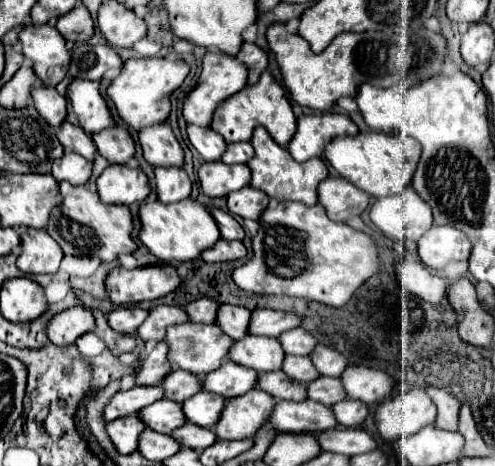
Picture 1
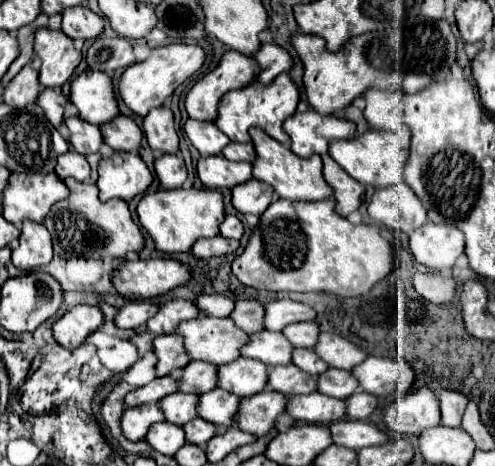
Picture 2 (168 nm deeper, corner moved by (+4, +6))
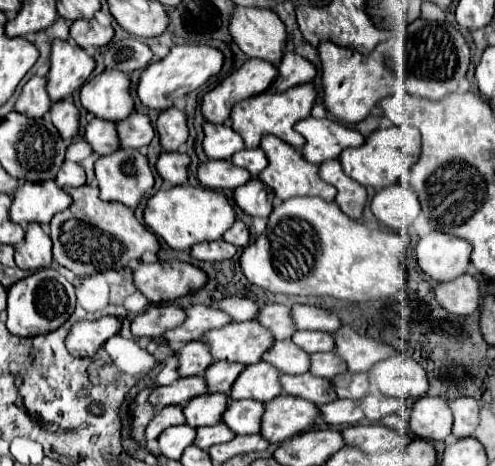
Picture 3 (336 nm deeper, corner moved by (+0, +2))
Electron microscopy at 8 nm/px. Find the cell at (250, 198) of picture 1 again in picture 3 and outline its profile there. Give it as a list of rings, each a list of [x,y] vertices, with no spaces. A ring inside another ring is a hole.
[[[255,177],[237,187],[233,197],[235,203],[251,217],[267,217],[273,211],[273,191]]]

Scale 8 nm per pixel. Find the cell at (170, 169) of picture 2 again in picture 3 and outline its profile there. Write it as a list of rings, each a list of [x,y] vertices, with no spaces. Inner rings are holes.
[[[161,151],[157,159],[157,173],[171,185],[183,185],[189,177],[189,155],[179,151]]]

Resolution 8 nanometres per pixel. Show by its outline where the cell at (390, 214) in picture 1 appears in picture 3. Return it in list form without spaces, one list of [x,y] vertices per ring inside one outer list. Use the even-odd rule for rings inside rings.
[[[389,185],[375,193],[371,211],[387,227],[399,233],[407,233],[409,225],[421,213],[421,205],[409,185]]]

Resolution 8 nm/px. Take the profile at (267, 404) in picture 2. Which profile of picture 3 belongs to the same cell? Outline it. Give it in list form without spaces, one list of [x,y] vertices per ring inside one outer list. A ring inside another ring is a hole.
[[[281,395],[265,403],[261,435],[269,443],[281,443],[297,433],[309,431],[319,417],[319,407],[307,399]]]

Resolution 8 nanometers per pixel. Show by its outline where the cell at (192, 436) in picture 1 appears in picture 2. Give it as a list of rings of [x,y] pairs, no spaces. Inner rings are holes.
[[[195,417],[193,421],[189,421],[189,423],[183,425],[183,431],[185,431],[185,437],[187,437],[189,443],[203,447],[209,439],[213,439],[215,425],[209,423],[209,421],[203,421],[199,417]]]

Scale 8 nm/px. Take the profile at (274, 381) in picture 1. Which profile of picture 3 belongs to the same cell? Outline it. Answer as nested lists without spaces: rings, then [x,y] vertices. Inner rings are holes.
[[[311,373],[303,375],[281,375],[281,385],[287,395],[297,395],[307,401],[313,401],[315,405],[325,405],[329,401],[337,399],[337,393],[331,385],[331,381],[315,377]]]

